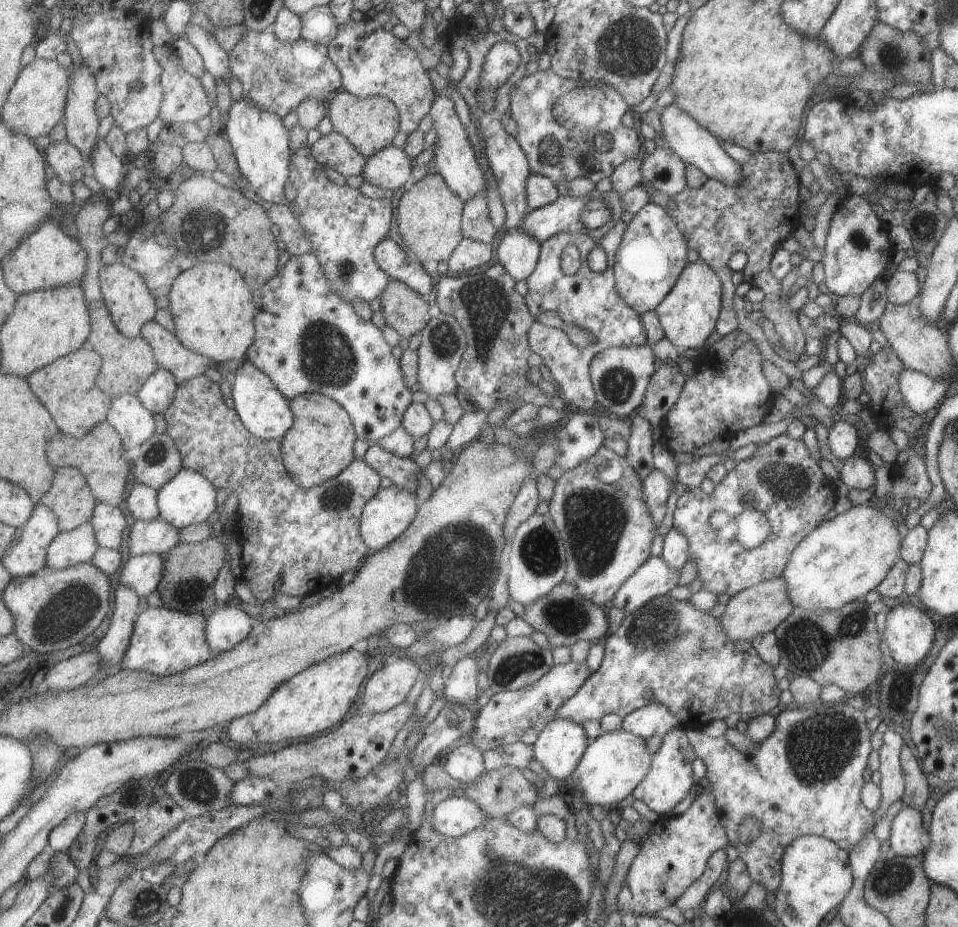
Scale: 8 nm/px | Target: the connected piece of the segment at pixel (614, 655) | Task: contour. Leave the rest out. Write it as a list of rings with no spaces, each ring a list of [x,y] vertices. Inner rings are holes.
[[[666,593],[664,596],[652,597],[652,600],[646,602],[644,606],[637,608],[633,613],[626,614],[618,630],[608,634],[606,638],[603,639],[603,642],[605,645],[605,655],[599,670],[594,671],[588,677],[588,682],[576,693],[576,696],[573,696],[568,702],[565,702],[564,706],[562,706],[557,713],[557,718],[567,718],[582,724],[584,721],[592,719],[600,721],[603,716],[611,712],[624,718],[630,715],[632,711],[646,706],[649,702],[655,702],[665,704],[668,710],[680,719],[681,726],[685,730],[690,728],[702,730],[702,728],[707,726],[710,722],[714,722],[714,720],[726,720],[726,718],[728,718],[730,714],[734,714],[734,712],[741,714],[743,719],[748,719],[752,716],[776,713],[777,710],[781,708],[778,698],[782,690],[778,687],[778,682],[774,677],[774,667],[760,658],[760,655],[756,652],[751,641],[730,640],[724,630],[722,618],[713,616],[711,611],[706,612],[698,610],[689,600],[676,600],[674,597],[670,596],[670,593]]]

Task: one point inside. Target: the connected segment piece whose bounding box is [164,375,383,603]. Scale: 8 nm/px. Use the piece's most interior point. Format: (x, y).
(298, 541)

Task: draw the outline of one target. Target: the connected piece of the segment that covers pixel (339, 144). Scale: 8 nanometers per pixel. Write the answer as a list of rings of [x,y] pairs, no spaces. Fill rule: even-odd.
[[[333,130],[313,144],[315,157],[346,177],[364,175],[368,157],[341,132]]]

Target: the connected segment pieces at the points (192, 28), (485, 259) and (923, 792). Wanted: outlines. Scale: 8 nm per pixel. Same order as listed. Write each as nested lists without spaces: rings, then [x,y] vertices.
[[[188,24],[184,37],[200,49],[203,53],[209,72],[214,77],[222,77],[225,81],[234,75],[231,67],[229,52],[220,46],[220,41],[204,30],[204,26]]]
[[[465,237],[448,263],[454,272],[466,272],[488,266],[492,258],[494,258],[494,248],[491,244]]]
[[[906,744],[901,750],[901,769],[904,771],[905,780],[905,791],[901,799],[907,807],[923,808],[926,800],[930,798],[928,780],[918,757]]]

